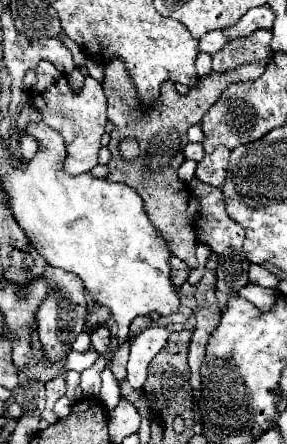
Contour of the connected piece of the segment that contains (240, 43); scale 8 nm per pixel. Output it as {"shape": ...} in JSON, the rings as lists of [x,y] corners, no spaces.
{"shape":[[[259,30],[251,32],[245,38],[237,38],[227,42],[223,50],[213,54],[213,70],[217,72],[227,72],[231,68],[237,68],[245,60],[263,60],[265,64],[271,58],[271,30]]]}

